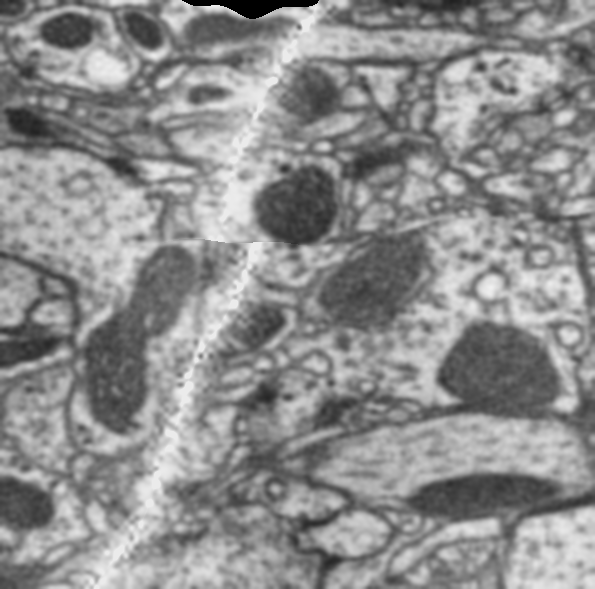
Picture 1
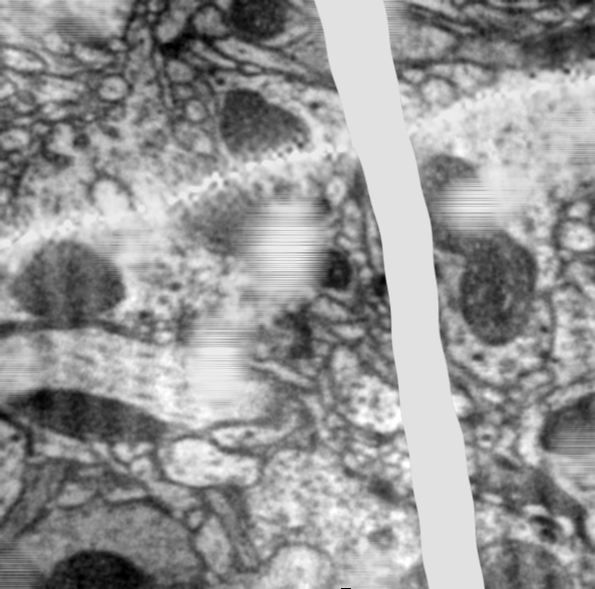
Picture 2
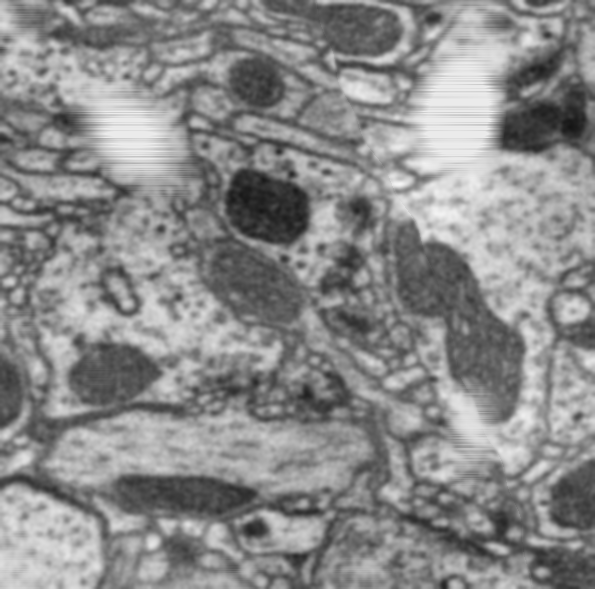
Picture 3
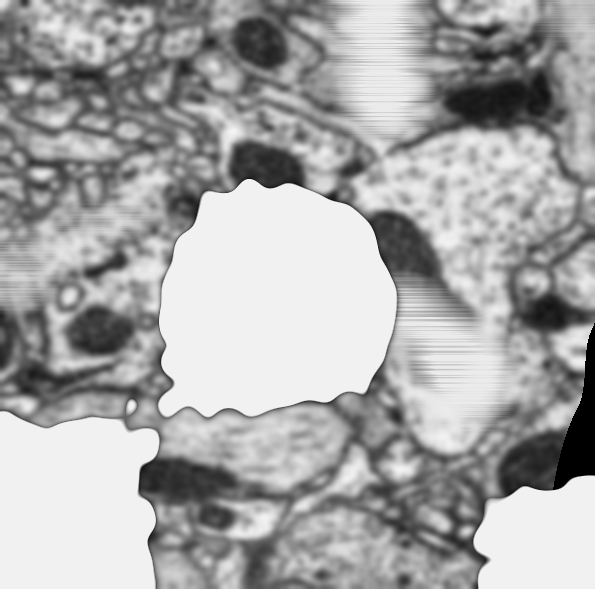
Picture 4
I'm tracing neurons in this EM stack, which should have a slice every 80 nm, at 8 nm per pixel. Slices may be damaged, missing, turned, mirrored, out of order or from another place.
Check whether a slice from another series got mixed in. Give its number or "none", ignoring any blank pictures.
none

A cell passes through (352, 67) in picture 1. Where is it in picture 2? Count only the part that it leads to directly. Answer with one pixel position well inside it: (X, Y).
(181, 1)

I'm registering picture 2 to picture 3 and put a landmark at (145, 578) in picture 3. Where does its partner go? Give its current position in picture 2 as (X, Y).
(60, 500)

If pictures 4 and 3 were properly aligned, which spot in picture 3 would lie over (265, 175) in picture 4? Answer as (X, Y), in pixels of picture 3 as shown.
(271, 211)

